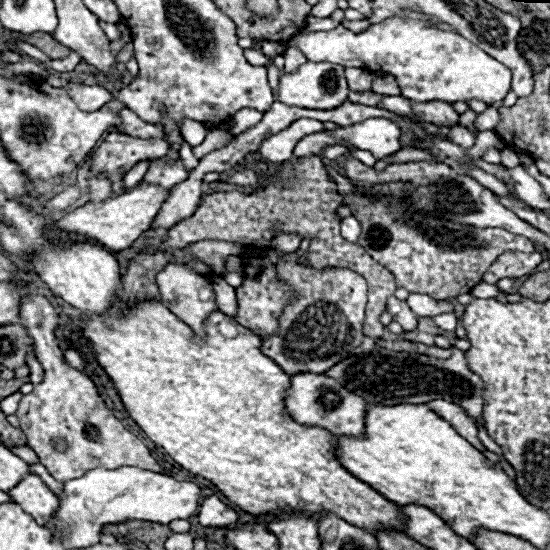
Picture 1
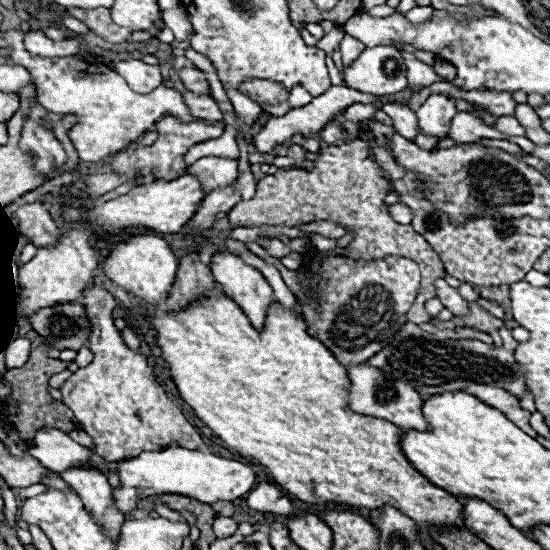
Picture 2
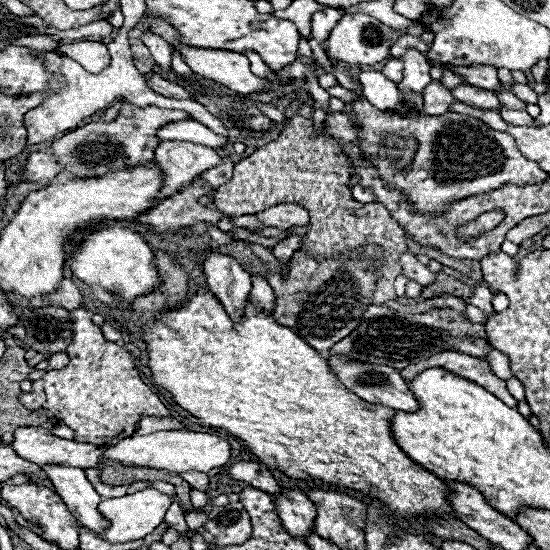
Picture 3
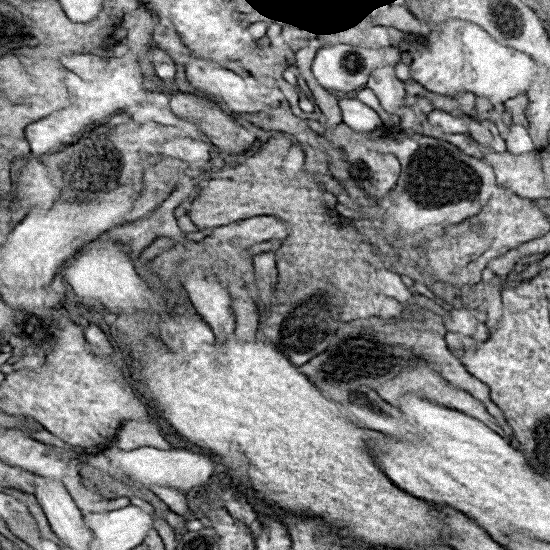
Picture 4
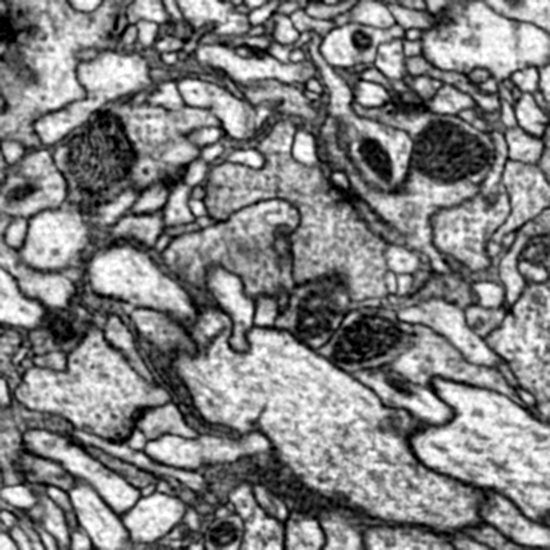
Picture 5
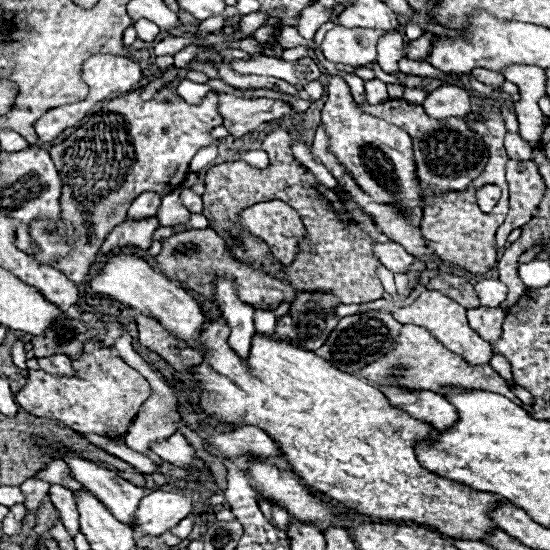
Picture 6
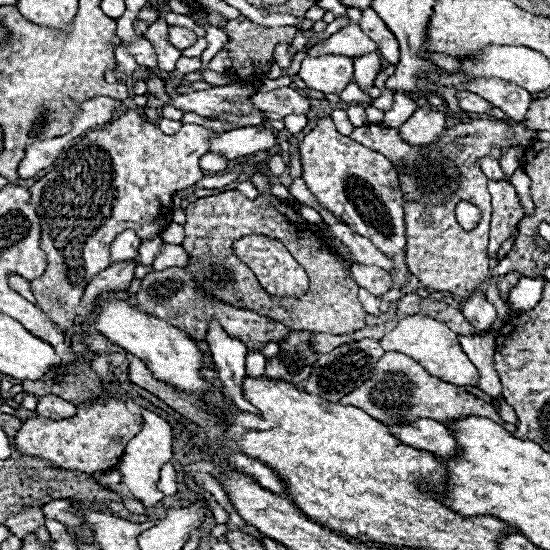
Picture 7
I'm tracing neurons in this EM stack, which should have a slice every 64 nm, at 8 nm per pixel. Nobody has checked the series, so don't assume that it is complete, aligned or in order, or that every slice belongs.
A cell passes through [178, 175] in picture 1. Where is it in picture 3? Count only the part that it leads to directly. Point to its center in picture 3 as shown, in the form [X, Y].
[181, 160]

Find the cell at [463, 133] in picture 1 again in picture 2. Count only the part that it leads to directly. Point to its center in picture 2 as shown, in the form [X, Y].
[511, 126]

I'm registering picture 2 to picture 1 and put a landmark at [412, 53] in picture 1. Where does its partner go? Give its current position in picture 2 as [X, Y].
[469, 40]

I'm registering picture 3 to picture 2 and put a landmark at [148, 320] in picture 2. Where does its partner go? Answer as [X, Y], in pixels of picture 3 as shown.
[120, 313]

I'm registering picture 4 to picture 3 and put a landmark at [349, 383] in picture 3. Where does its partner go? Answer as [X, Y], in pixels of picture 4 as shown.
[327, 400]

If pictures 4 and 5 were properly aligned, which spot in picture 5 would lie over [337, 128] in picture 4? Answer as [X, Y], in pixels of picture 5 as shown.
[347, 108]

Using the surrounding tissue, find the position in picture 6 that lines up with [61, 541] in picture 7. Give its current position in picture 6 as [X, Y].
[65, 502]

